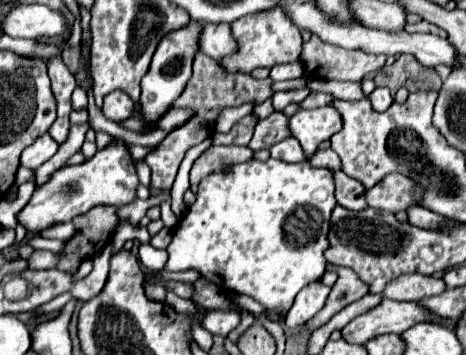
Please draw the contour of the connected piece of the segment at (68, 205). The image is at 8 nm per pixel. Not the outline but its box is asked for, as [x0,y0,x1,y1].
[18,138,138,234]

